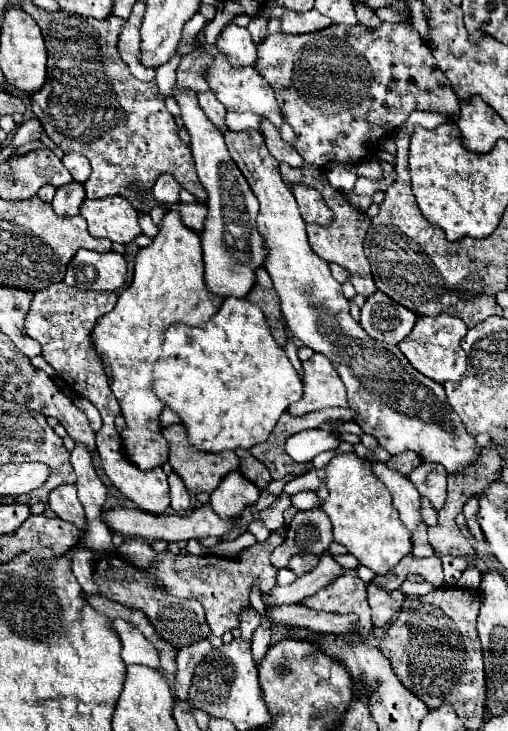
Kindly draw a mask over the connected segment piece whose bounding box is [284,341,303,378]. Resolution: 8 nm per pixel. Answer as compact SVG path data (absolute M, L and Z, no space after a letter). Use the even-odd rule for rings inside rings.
M288 341L287 344L284 346L285 353L289 358L290 362L293 364L293 367L298 370L298 374L303 376L303 368L302 368L302 361L298 357L298 348L292 341Z

